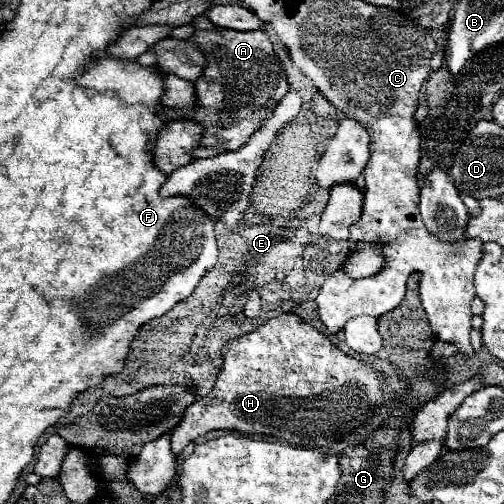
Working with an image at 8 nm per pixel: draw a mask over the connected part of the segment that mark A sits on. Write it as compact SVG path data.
M205 15L193 21L201 27L193 33L189 43L197 43L207 55L207 67L203 77L195 81L197 107L187 119L205 127L201 139L203 147L215 147L221 143L227 151L239 149L247 139L263 125L271 115L275 103L289 91L287 75L279 57L273 53L273 45L265 29L259 31L235 31L215 27Z

